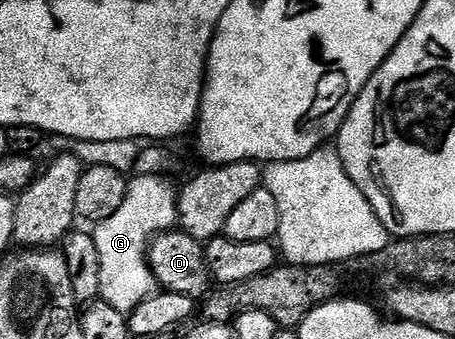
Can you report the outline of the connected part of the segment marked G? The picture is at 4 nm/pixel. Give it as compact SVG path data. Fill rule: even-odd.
M133 174L128 179L126 198L122 205L106 221L95 224L94 238L98 245L100 262L100 298L124 316L131 315L142 301L146 301L156 290L156 278L148 264L148 245L155 235L173 230L177 226L176 201L178 187L163 175Z

